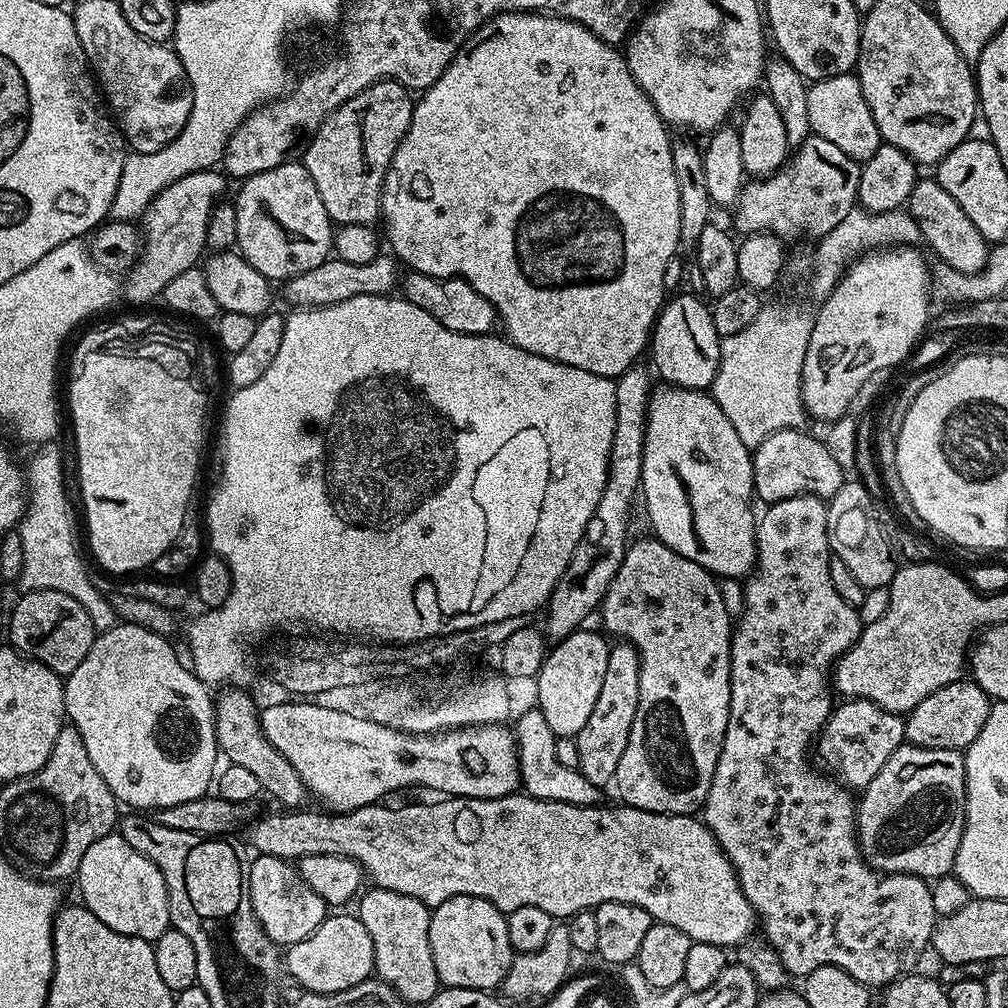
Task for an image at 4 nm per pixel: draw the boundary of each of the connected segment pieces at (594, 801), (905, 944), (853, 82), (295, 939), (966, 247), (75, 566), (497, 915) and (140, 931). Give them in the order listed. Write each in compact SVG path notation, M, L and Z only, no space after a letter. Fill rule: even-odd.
M531 706L514 723L516 749L518 750L518 766L520 767L520 783L523 791L534 798L566 802L574 806L587 808L601 803L602 789L594 786L590 778L580 773L579 768L562 766L556 757L556 742L558 737L550 730L546 718L542 718L539 707Z
M795 496L794 498L786 498L777 504L769 504L759 513L756 521L756 562L747 577L746 583L743 585L744 590L744 609L742 614L735 621L732 630L732 653L730 654L730 722L726 722L726 738L722 738L722 754L718 754L718 766L714 770L714 782L710 782L710 790L704 799L704 807L702 809L702 819L704 825L714 834L714 838L718 842L718 846L722 846L722 850L726 854L726 858L734 866L738 882L742 886L742 890L746 894L746 898L750 902L750 906L756 911L756 919L759 927L764 927L762 932L763 939L768 941L774 951L778 954L778 958L782 958L782 966L786 966L789 977L803 978L809 976L814 970L818 970L818 966L838 966L842 970L846 970L850 974L850 978L858 978L858 982L867 984L869 989L880 990L885 986L892 984L895 980L902 976L909 975L913 971L912 968L920 960L920 955L925 951L929 951L932 942L932 931L936 929L937 914L934 910L934 898L932 897L932 885L922 876L911 876L910 874L898 874L897 872L877 872L875 868L871 868L864 855L860 852L860 844L856 841L856 806L857 801L854 799L853 793L845 788L843 784L835 779L829 778L827 775L818 773L812 769L813 761L810 759L810 749L813 747L814 741L824 728L824 724L830 718L834 707L834 688L830 683L830 677L833 675L836 667L836 662L842 654L846 654L854 646L854 642L860 636L862 627L860 622L860 614L857 605L846 602L846 598L842 598L842 594L838 594L838 590L834 590L834 581L830 579L830 562L833 557L830 555L828 547L828 506L825 501L818 496Z
M855 74L815 81L808 89L806 114L810 114L812 132L826 138L826 142L831 142L833 146L838 146L838 150L852 160L866 161L872 157L874 150L880 148L880 131L862 94L860 79Z
M257 855L248 865L250 878L250 902L254 906L254 914L258 922L266 930L266 934L281 946L302 942L323 922L326 906L310 886L300 877L299 871L289 861L279 856Z
M935 178L917 179L914 190L910 190L906 210L918 226L921 241L932 247L932 252L940 264L949 264L956 272L962 274L974 274L984 269L990 251L989 241L984 239L978 226L974 226L974 222L966 218L962 206L958 206L958 202L954 202L954 197L946 190L942 190L942 186Z
M52 442L39 445L39 447L33 451L36 453L34 453L33 456L28 460L28 468L26 464L26 467L23 469L23 474L26 481L27 496L24 515L21 516L18 521L18 531L20 537L22 538L22 574L20 575L18 584L19 587L22 586L21 589L23 589L24 592L33 592L34 589L37 588L38 590L58 590L62 594L70 594L70 598L74 598L74 602L79 602L79 604L81 604L81 606L83 606L86 610L86 614L90 614L90 622L94 622L97 633L106 632L109 628L116 627L118 623L116 609L114 607L113 601L111 599L107 600L107 598L104 597L98 589L96 589L95 582L92 581L90 577L88 577L88 572L86 569L84 569L84 560L82 557L80 557L79 550L76 549L76 516L78 520L78 512L77 509L76 512L74 509L72 509L72 504L70 501L68 501L67 494L64 493L64 460L62 457L60 457L60 452L55 448L56 446L57 445Z
M455 896L431 909L430 954L434 954L434 970L438 970L441 985L446 988L482 988L496 990L503 985L514 955L510 946L508 918L489 900L473 896Z
M119 834L98 838L98 842L82 854L79 880L79 899L84 907L106 922L110 930L118 930L118 934L155 942L171 925L168 891L158 866L154 866L150 858L138 854L138 850Z

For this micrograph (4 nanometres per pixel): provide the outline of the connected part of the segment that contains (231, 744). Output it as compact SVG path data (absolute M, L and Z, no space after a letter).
M228 686L223 689L221 696L214 700L216 712L216 747L222 753L223 759L229 764L243 766L251 770L265 793L269 792L278 803L284 804L285 809L300 810L305 807L304 800L309 799L308 788L298 778L298 770L286 762L282 753L266 738L260 725L260 712L252 701L252 696L240 686Z

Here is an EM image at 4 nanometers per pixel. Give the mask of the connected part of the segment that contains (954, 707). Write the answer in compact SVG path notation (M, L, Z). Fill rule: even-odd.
M961 678L950 682L950 686L942 686L942 690L934 690L930 698L922 698L914 710L907 713L904 721L904 738L907 743L919 748L959 748L967 750L978 738L982 726L986 726L986 718L993 706L993 699L976 685L971 678Z

